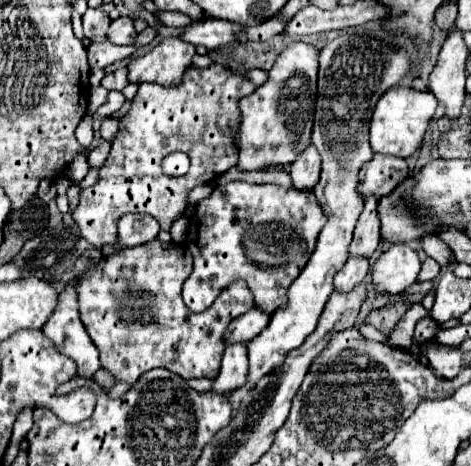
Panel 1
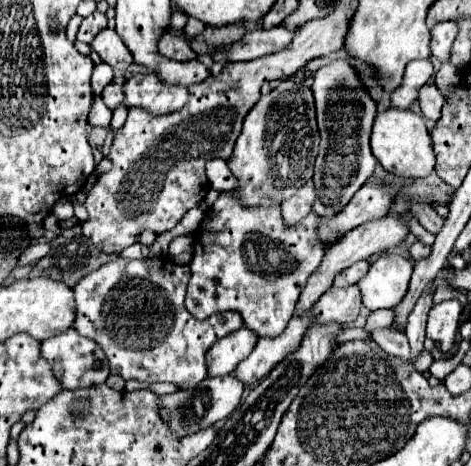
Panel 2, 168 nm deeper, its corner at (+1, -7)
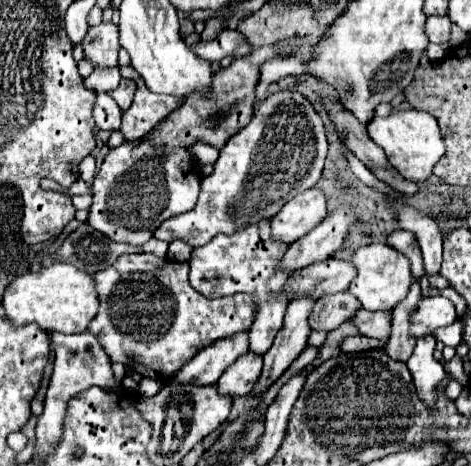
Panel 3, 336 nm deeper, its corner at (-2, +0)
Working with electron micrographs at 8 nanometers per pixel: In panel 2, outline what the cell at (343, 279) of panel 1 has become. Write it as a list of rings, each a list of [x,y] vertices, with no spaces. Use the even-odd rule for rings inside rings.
[[[332,287],[326,291],[318,303],[310,311],[310,321],[312,323],[340,323],[348,325],[354,323],[362,307],[360,291],[358,287],[346,287],[346,289],[336,289]]]

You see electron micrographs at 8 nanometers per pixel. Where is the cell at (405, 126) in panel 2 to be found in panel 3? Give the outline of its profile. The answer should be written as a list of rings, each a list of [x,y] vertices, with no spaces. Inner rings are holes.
[[[413,108],[403,110],[403,112],[393,112],[385,118],[375,116],[367,124],[367,132],[369,132],[371,140],[385,150],[389,162],[399,170],[399,174],[405,180],[413,180],[413,182],[427,180],[431,176],[433,166],[445,154],[445,142],[441,140],[437,120],[433,116],[429,116],[427,112],[419,112]]]

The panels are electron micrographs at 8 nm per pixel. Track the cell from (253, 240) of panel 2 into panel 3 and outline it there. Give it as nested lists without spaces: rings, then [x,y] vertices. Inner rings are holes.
[[[269,218],[269,220],[261,220],[257,224],[249,224],[245,228],[237,228],[237,232],[233,232],[229,236],[225,236],[225,234],[215,236],[209,244],[195,248],[191,254],[191,260],[189,260],[191,286],[197,292],[201,292],[203,296],[209,296],[209,300],[231,296],[237,292],[245,292],[255,298],[257,316],[249,330],[249,348],[259,354],[265,354],[271,348],[275,334],[283,326],[285,308],[289,304],[285,286],[295,272],[281,270],[281,266],[279,266],[287,248],[289,248],[289,244],[281,244],[279,240],[273,240],[271,218]]]

